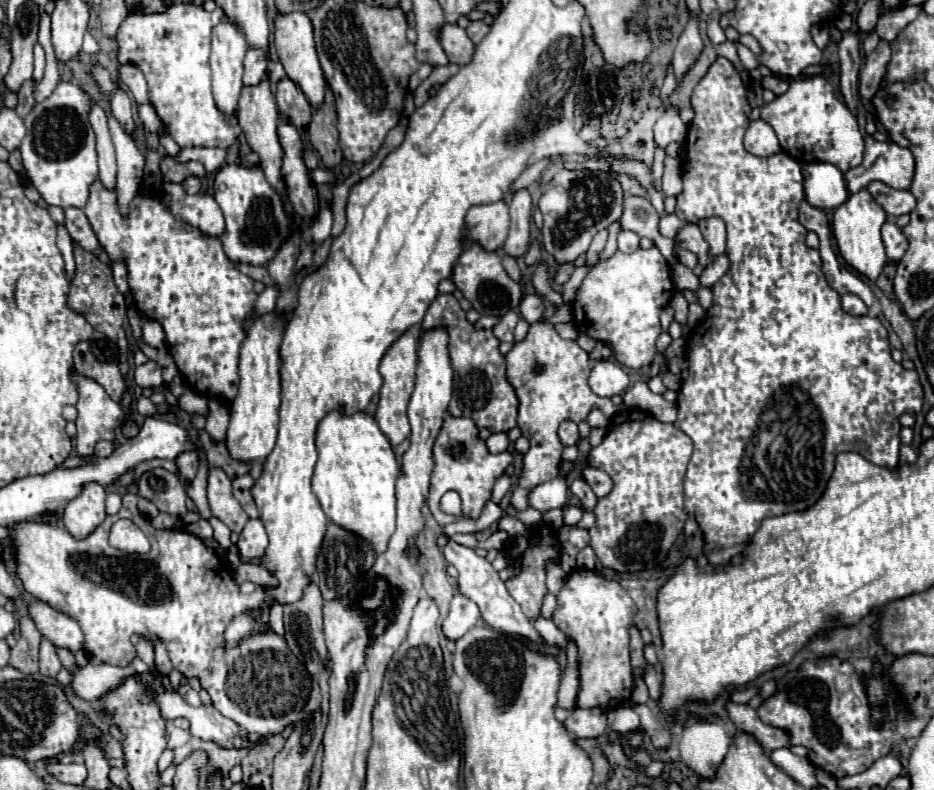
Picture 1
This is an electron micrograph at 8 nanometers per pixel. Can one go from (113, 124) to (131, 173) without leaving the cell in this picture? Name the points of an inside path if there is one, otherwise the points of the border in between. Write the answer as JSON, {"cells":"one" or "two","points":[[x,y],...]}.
{"cells":"one","points":[[121,149]]}

